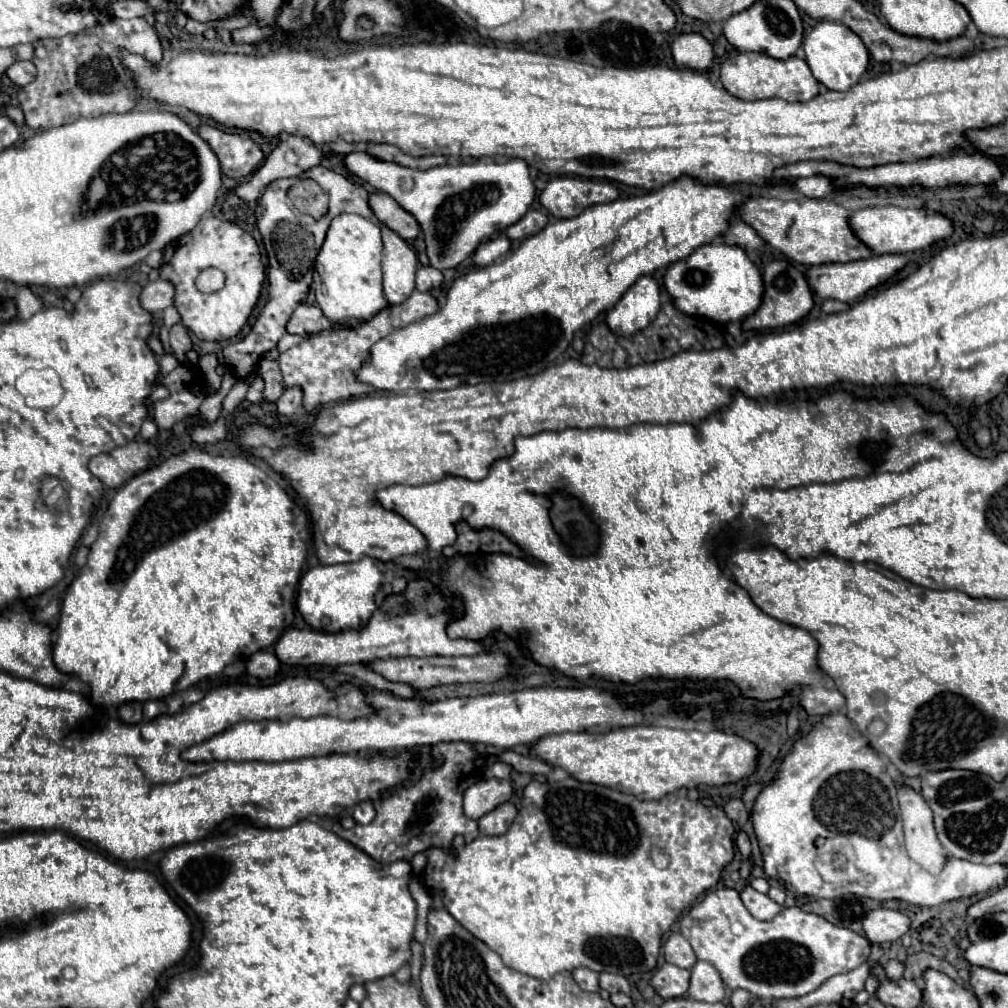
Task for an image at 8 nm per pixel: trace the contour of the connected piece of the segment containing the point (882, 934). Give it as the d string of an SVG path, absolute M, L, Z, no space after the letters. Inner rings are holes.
M879 907L863 916L862 927L871 943L891 943L909 931L909 917L901 911Z

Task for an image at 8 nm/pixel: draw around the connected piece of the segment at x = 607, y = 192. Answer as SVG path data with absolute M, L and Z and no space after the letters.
M555 177L547 183L543 193L539 195L539 201L553 217L567 219L577 217L589 205L611 203L617 197L619 193L609 181Z

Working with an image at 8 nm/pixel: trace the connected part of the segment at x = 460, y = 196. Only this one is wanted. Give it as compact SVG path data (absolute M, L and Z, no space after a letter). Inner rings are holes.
M353 151L343 157L343 163L371 187L391 195L419 221L425 235L427 257L431 265L441 271L457 267L481 241L519 221L535 199L535 185L523 159L509 159L505 163L457 163L419 171L399 163L375 161L369 153Z

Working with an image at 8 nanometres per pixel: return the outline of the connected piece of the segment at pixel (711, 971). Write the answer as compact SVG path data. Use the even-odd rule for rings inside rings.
M697 961L691 969L687 995L695 1001L719 1003L725 997L725 985L717 973L717 969L707 961Z

